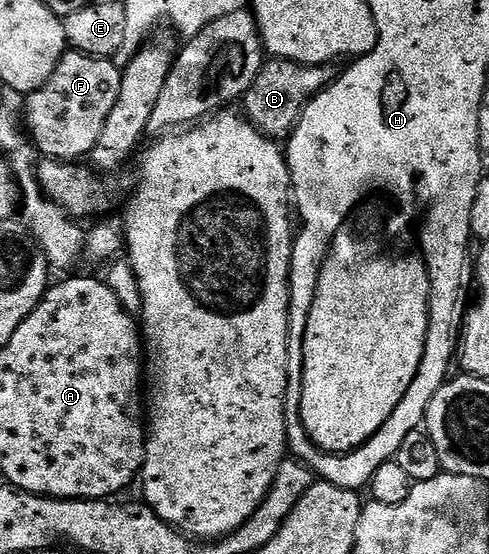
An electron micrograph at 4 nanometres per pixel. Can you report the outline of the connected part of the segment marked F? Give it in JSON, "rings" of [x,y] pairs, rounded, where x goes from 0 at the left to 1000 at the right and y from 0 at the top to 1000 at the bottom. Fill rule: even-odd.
{"rings":[[[151,90],[131,94],[100,148],[92,148],[84,162],[61,168],[47,190],[43,217],[70,273],[78,280],[82,274],[82,283],[131,292],[162,292],[168,282],[170,287],[184,283],[198,249],[207,249],[207,227],[215,227],[215,213],[223,199],[231,199],[249,139],[233,106],[178,101]]]}

